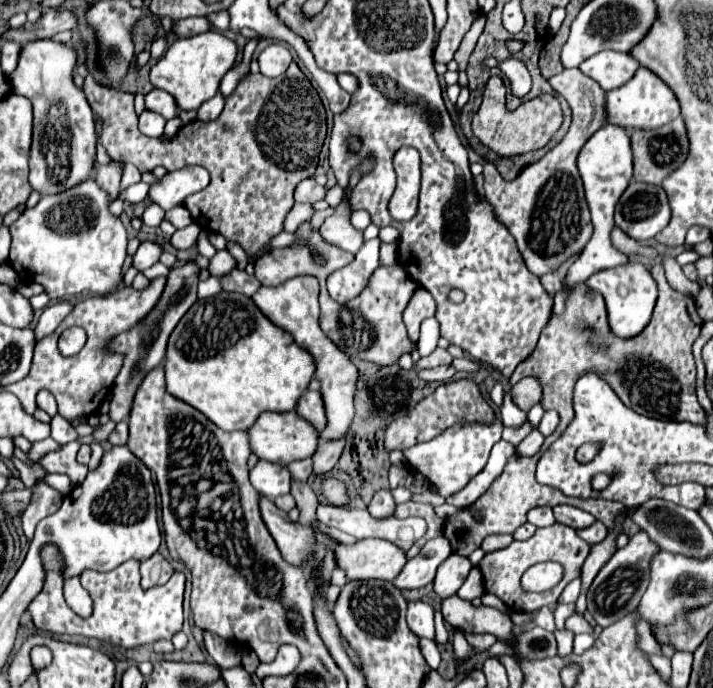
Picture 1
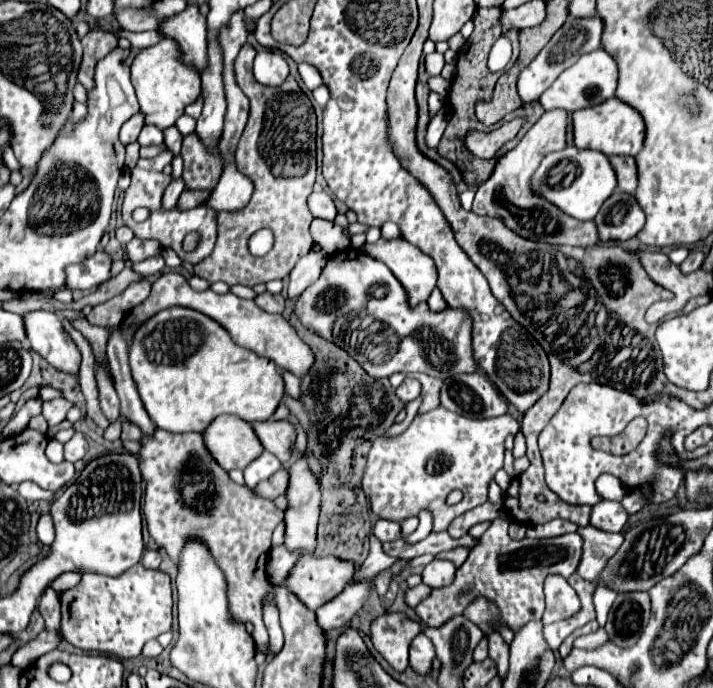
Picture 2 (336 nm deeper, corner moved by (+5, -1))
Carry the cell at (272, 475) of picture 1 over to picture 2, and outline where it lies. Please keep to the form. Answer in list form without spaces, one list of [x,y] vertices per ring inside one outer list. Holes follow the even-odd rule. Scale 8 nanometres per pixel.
[[[264,451],[256,461],[252,461],[246,469],[244,469],[244,479],[246,479],[246,485],[250,489],[254,489],[260,481],[272,477],[278,469],[280,469],[280,461],[276,457],[272,457],[272,453]]]

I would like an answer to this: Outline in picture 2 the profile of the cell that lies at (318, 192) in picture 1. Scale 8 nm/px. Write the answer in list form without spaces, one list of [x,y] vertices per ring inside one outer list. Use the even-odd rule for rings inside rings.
[[[314,191],[308,197],[308,209],[314,217],[322,217],[322,219],[330,219],[330,221],[336,217],[334,201],[326,191]]]

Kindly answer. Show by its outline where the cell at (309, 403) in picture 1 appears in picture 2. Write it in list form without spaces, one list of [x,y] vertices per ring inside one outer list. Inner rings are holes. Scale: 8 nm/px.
[[[270,419],[270,421],[262,421],[262,423],[254,423],[252,427],[266,451],[274,453],[282,463],[286,463],[290,459],[292,445],[296,441],[294,423],[290,423],[288,419],[282,419],[282,421]]]

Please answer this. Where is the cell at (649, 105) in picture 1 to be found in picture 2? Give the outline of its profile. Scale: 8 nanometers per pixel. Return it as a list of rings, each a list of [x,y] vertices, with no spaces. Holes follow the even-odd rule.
[[[618,97],[602,101],[600,105],[592,105],[592,107],[574,111],[572,121],[574,121],[574,145],[580,149],[596,149],[608,157],[610,155],[636,157],[638,151],[642,149],[644,135],[646,135],[644,119],[632,105],[626,105]]]

